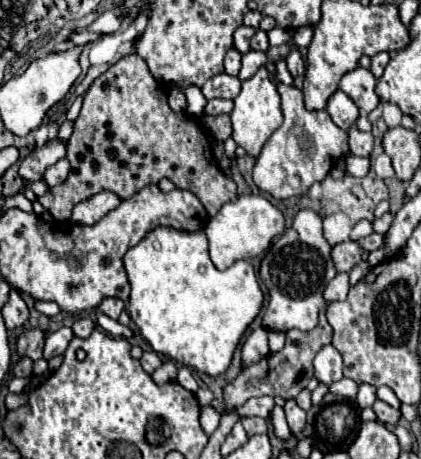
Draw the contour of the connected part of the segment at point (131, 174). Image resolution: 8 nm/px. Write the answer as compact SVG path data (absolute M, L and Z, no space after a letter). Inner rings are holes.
M137 53L111 65L85 93L79 117L73 121L73 135L67 143L67 161L71 163L67 181L51 187L39 199L55 221L69 221L71 209L79 201L103 189L127 199L145 185L159 183L163 177L173 181L175 187L195 193L209 217L215 217L223 203L237 199L237 187L233 179L223 177L199 123L187 113L175 115L169 109L165 85L151 77Z

